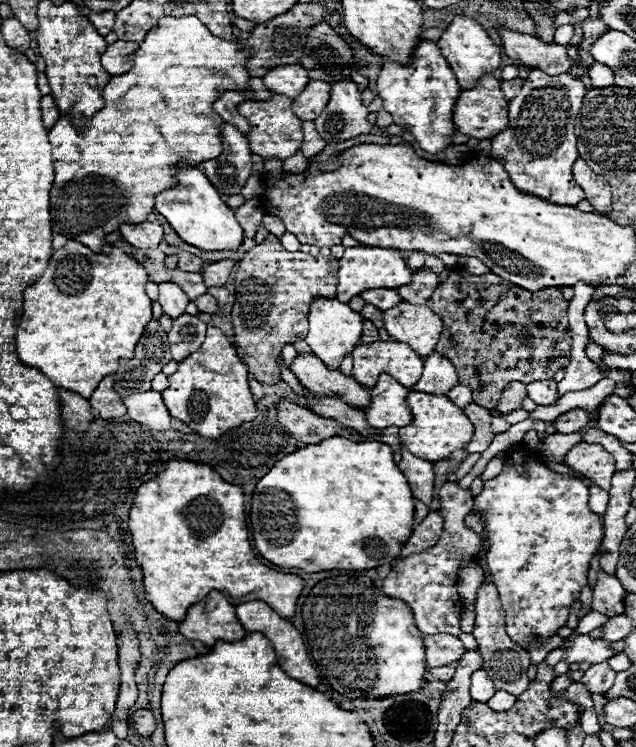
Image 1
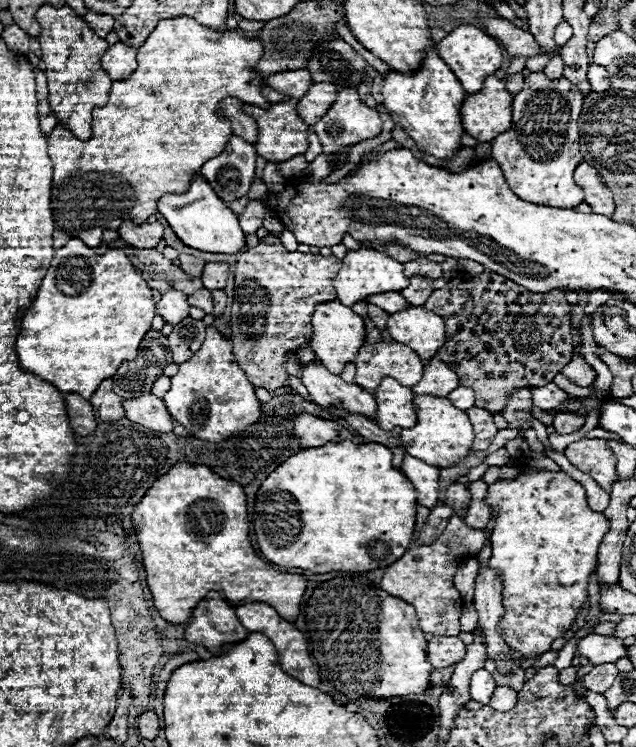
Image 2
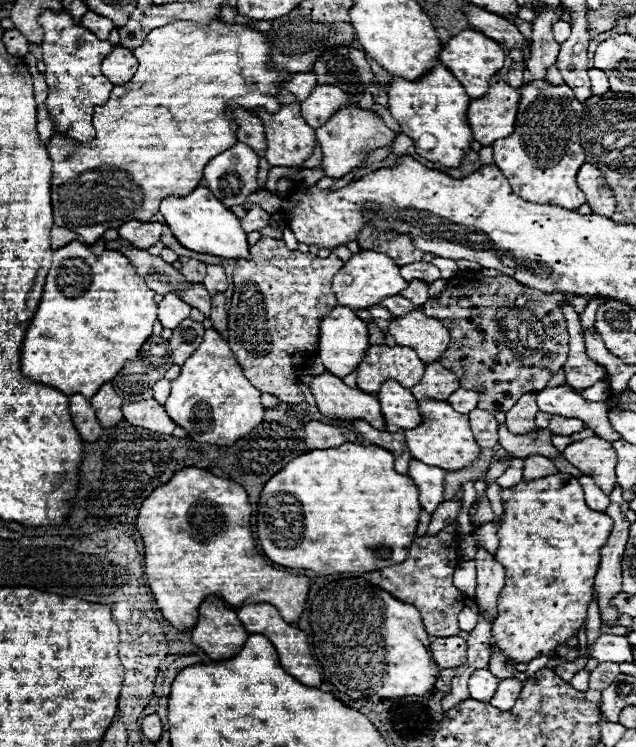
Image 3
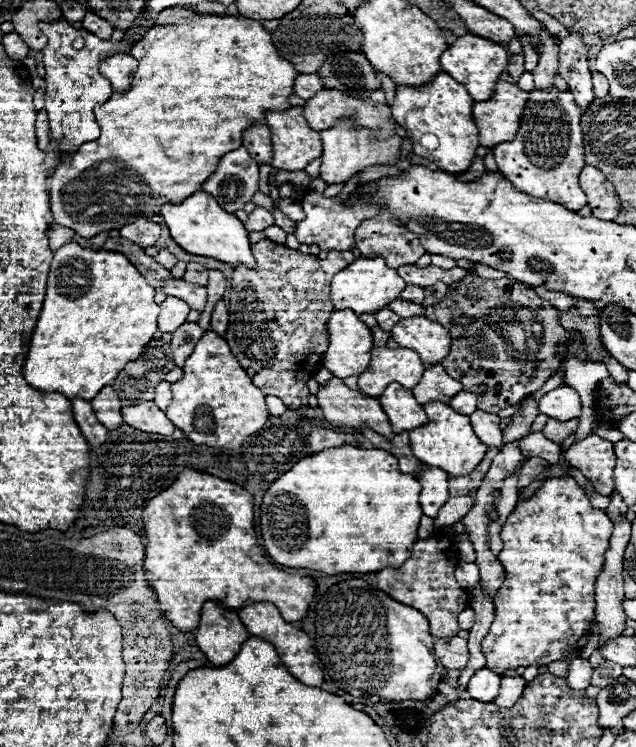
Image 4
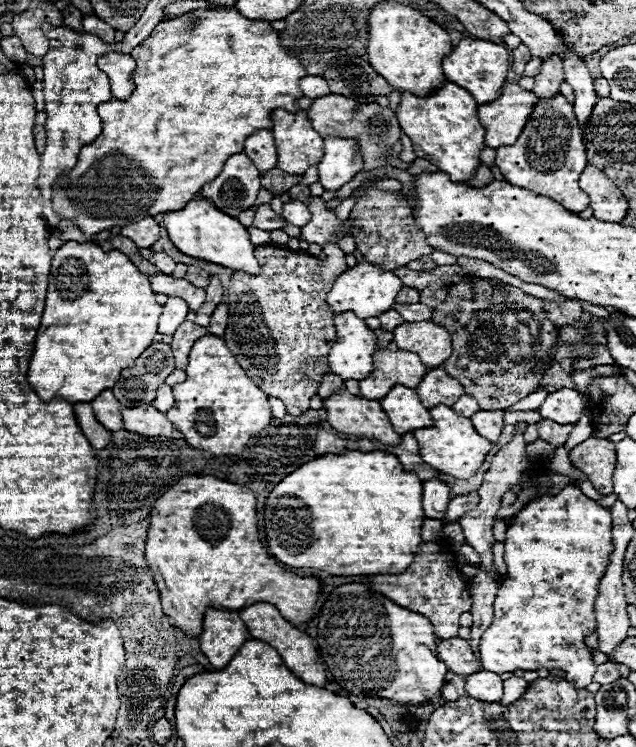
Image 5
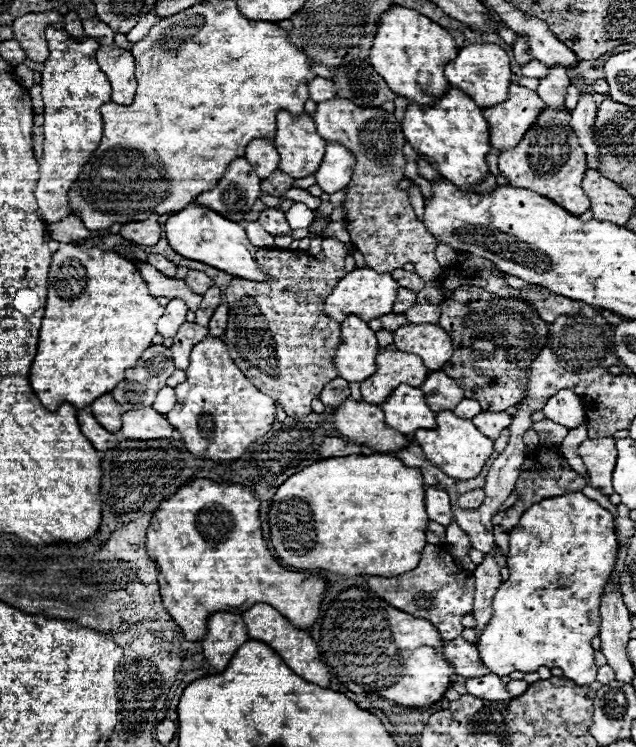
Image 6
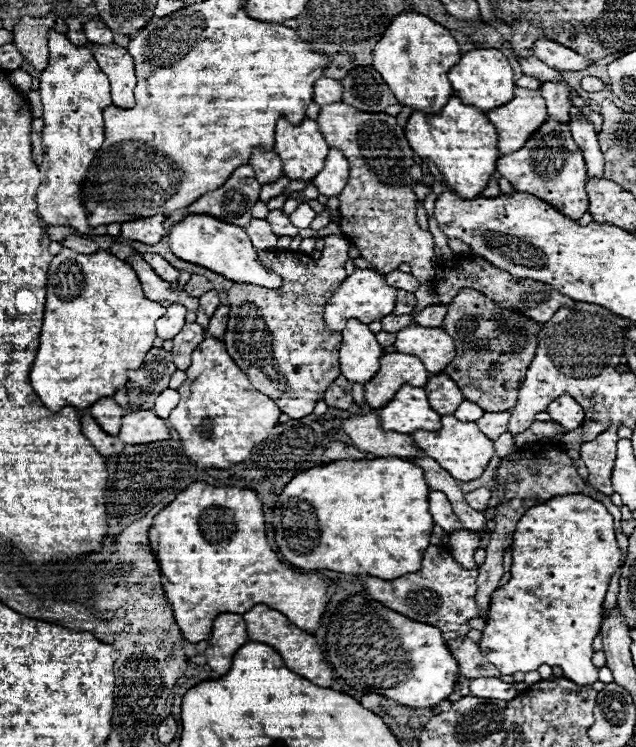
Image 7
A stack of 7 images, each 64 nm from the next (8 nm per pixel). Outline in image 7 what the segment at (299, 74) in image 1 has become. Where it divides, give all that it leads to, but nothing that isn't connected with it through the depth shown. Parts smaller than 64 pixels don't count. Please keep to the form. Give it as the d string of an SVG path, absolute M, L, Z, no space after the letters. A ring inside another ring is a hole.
M320 78L314 84L314 102L320 104L320 106L340 102L342 100L342 94L344 94L344 88L342 88L342 84L338 80Z

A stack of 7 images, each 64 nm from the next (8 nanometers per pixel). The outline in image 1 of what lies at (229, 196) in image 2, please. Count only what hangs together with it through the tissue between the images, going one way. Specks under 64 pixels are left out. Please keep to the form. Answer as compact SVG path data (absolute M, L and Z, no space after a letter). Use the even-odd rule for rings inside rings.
M224 124L222 140L222 154L216 160L202 162L202 170L220 194L234 196L240 194L252 174L252 150L248 138L242 132L236 132L230 124Z

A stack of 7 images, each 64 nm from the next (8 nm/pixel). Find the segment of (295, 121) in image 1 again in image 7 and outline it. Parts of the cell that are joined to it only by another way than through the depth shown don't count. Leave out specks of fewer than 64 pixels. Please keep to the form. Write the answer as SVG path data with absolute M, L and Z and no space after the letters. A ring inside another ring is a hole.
M286 118L276 122L274 152L282 158L286 178L310 182L316 172L324 168L328 150L330 148L314 120L304 118L300 126L292 126Z

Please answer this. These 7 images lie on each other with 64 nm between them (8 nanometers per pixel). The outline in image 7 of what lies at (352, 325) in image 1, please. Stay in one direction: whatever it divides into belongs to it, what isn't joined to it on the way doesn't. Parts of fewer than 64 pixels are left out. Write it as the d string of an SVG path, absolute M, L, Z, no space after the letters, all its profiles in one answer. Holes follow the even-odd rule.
M348 320L342 330L340 346L340 370L350 382L366 384L380 370L382 346L376 342L376 336L368 330L366 324L358 320Z

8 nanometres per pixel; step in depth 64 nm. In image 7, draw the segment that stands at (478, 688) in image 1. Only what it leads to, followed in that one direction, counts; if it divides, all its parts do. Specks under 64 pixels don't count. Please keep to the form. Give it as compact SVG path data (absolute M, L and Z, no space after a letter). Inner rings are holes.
M476 678L470 680L470 692L478 698L496 698L496 700L512 700L520 692L514 688L514 684L502 682L498 678Z

